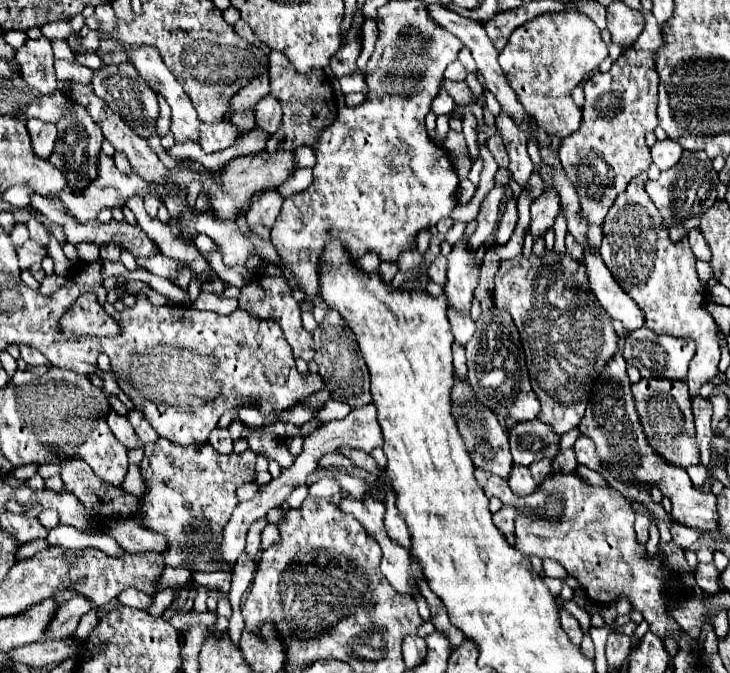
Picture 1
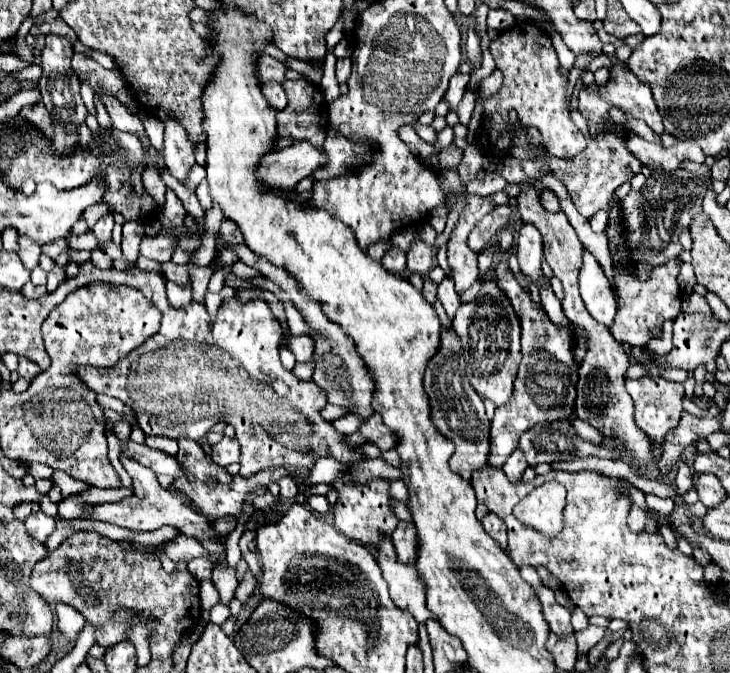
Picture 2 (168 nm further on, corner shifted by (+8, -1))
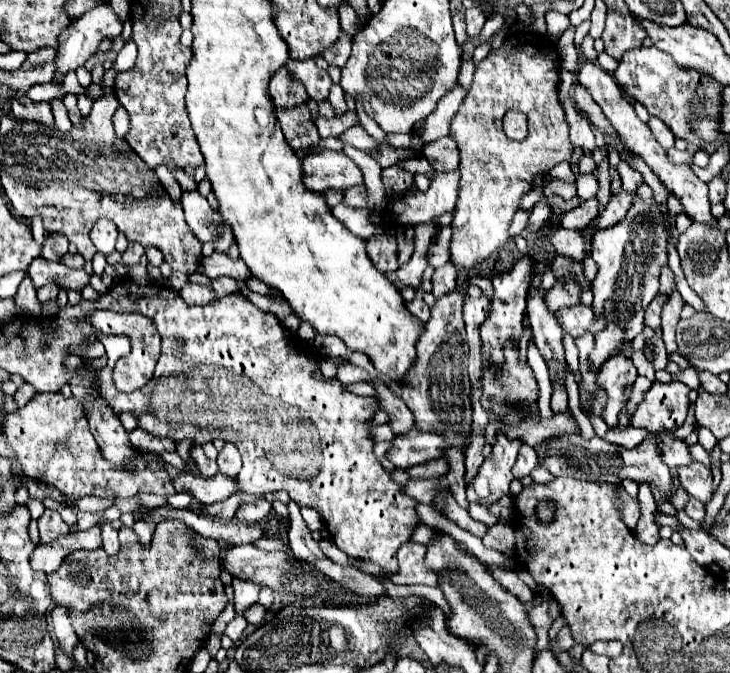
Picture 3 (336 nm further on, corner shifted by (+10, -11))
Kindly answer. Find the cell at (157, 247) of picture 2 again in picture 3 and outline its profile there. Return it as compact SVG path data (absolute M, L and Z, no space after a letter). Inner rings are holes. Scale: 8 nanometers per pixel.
M214 251L210 257L200 257L198 259L198 271L210 279L218 279L222 275L226 277L232 277L232 279L246 279L250 277L250 271L246 267L246 263L242 263L242 259L238 261L232 261L228 259L224 253L218 253Z

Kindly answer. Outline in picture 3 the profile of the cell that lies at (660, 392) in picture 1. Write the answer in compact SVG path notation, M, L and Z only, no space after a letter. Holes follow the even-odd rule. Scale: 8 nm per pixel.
M652 383L642 403L632 413L632 427L658 433L682 427L688 411L690 389L684 383Z

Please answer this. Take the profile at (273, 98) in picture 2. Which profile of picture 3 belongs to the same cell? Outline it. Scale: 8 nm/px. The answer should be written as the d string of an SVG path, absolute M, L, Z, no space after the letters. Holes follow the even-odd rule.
M278 69L272 79L270 79L270 95L276 107L294 107L300 105L308 99L306 89L298 83L294 83L288 75L286 69Z

